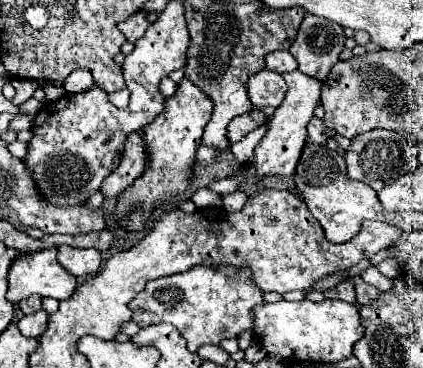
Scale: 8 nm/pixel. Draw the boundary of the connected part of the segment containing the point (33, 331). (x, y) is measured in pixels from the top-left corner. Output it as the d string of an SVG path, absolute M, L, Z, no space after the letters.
M44 309L26 315L18 321L18 329L26 337L40 337L46 331L46 327L48 327L48 313Z

